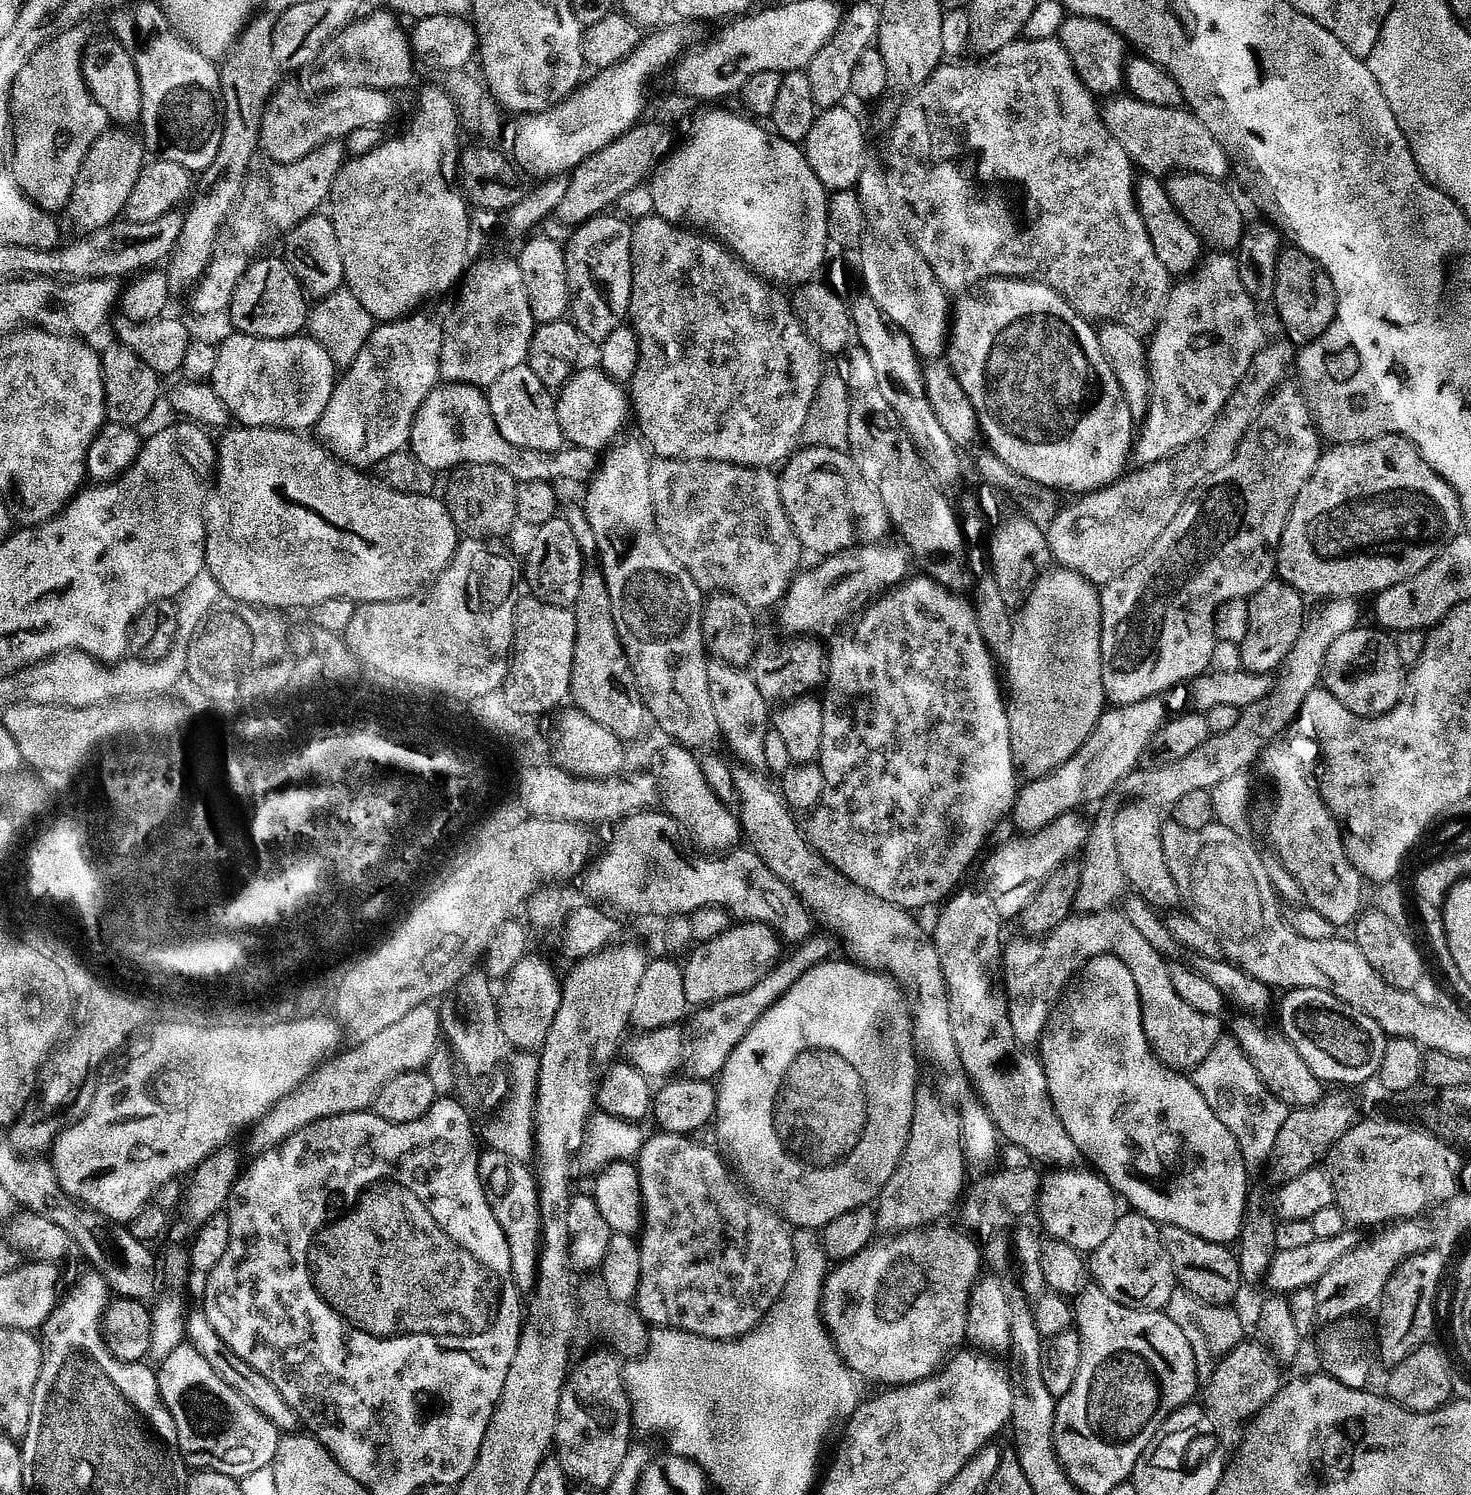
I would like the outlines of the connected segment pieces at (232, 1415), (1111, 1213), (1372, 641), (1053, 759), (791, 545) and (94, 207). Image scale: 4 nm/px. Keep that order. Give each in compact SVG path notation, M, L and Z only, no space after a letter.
M183 1343L183 1351L174 1350L175 1359L169 1366L159 1369L160 1396L164 1404L170 1410L170 1414L176 1423L176 1429L180 1435L180 1450L184 1454L185 1461L193 1469L206 1472L217 1472L243 1478L252 1476L263 1468L271 1469L276 1463L276 1455L280 1449L282 1433L275 1424L269 1422L238 1390L234 1390L221 1376L202 1358L202 1354L191 1343Z
M1052 1170L1052 1172L1043 1177L1040 1182L1040 1192L1038 1195L1038 1215L1044 1224L1044 1231L1053 1240L1060 1241L1061 1244L1068 1244L1075 1248L1081 1254L1091 1254L1110 1238L1118 1219L1116 1212L1117 1193L1104 1180L1103 1176L1095 1171L1088 1172L1060 1172L1064 1170Z
M1358 626L1342 634L1342 638L1330 646L1324 659L1322 684L1355 716L1375 718L1400 707L1405 699L1404 687L1409 673L1396 648L1396 640L1387 631L1364 627Z
M1056 572L1052 578L1043 579L1033 589L1025 610L1019 615L1015 625L1012 660L1008 667L1012 686L1009 711L1012 757L1028 778L1048 776L1070 762L1070 758L1074 758L1074 754L1078 754L1078 750L1090 738L1106 710L1100 657L1100 592L1097 585L1084 580L1077 572Z
M735 466L729 467L727 470L708 470L708 471L716 471L716 472L708 472L705 476L684 476L681 480L676 480L672 484L672 489L668 492L668 509L663 509L662 515L659 517L658 523L660 526L660 533L662 534L662 538L666 542L666 548L670 550L670 554L674 554L674 558L678 558L678 562L682 562L682 566L686 566L686 570L690 574L690 578L694 578L694 582L705 594L719 594L719 593L728 593L731 596L737 596L742 602L746 602L746 606L750 606L754 610L761 610L760 608L772 608L775 609L777 605L783 601L784 597L788 595L789 590L792 588L792 583L795 582L798 573L801 571L800 568L800 559L803 556L806 556L806 550L802 545L800 545L800 539L798 538L798 534L794 530L794 526L790 522L790 518L786 514L786 510L784 509L784 497L782 495L782 484L781 481L776 481L774 477L772 477L773 473L768 470L745 470L743 468L738 468Z
M109 130L97 140L88 154L86 178L82 187L71 199L71 207L76 207L76 216L85 224L85 229L99 230L109 227L125 215L130 198L136 189L138 178L144 173L144 144L132 130Z

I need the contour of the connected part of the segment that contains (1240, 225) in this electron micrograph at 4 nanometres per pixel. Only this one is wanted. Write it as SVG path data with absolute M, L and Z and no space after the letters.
M1181 172L1167 177L1168 196L1188 224L1200 236L1205 245L1213 244L1224 254L1237 251L1246 231L1244 212L1240 204L1228 193L1227 183L1209 176L1199 176L1193 172Z

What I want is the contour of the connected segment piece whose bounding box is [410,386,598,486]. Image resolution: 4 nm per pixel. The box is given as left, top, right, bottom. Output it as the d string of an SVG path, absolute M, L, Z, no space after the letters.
M438 386L422 406L412 431L410 451L437 474L451 473L466 464L497 464L520 484L544 482L560 484L592 483L598 467L597 453L566 446L561 452L535 452L510 446L492 417L487 395L471 386Z

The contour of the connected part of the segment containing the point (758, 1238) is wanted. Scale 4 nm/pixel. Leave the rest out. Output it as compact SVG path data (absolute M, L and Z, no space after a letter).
M660 1132L655 1135L652 1137L649 1135L645 1139L644 1148L638 1154L640 1185L644 1195L644 1227L642 1239L639 1241L642 1254L642 1282L638 1286L634 1304L653 1329L672 1328L675 1332L689 1332L707 1340L725 1342L747 1338L753 1335L780 1307L780 1302L790 1286L790 1278L794 1278L796 1255L794 1254L793 1229L789 1227L779 1212L773 1212L767 1204L749 1195L745 1185L734 1175L727 1159L715 1147L714 1149L707 1148L706 1145L699 1144L699 1139L691 1136L675 1136L669 1132Z

